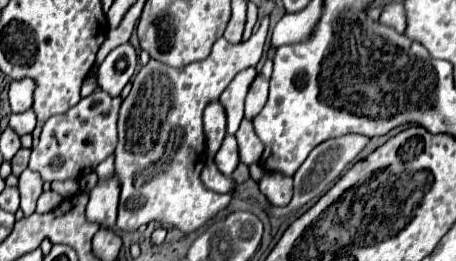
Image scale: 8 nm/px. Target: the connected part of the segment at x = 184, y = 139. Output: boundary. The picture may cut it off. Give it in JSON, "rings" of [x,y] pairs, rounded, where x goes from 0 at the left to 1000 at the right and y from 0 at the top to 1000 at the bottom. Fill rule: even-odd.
{"rings":[[[581,65],[555,134],[524,165],[502,172],[489,142],[471,157],[463,203],[454,226],[406,249],[397,264],[357,249],[349,234],[327,234],[309,257],[300,295],[292,303],[292,341],[274,372],[261,433],[261,548],[252,571],[252,670],[265,709],[265,762],[261,762],[261,831],[257,870],[270,885],[300,885],[309,862],[322,862],[327,847],[353,847],[375,854],[397,893],[423,893],[441,877],[450,854],[458,854],[480,808],[498,801],[507,778],[507,747],[476,747],[441,709],[441,648],[450,640],[450,517],[445,517],[445,425],[458,395],[476,387],[489,341],[507,318],[507,303],[537,257],[564,249],[577,211],[577,172],[586,142],[590,65]]]}

